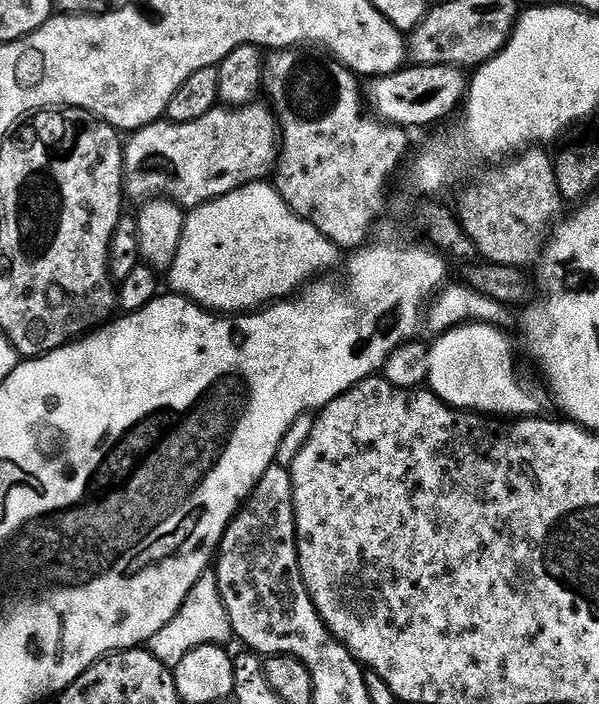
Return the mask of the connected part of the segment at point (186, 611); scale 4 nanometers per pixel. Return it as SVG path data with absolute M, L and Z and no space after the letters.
M209 570L200 575L198 582L194 582L178 614L174 614L174 618L170 618L170 622L166 622L166 626L162 626L162 630L158 630L158 634L148 640L146 648L154 654L154 658L158 658L158 662L175 670L178 662L182 662L182 658L186 658L190 650L198 650L198 646L207 644L224 646L233 636L230 614L226 614L222 594L219 593L218 578L215 571Z

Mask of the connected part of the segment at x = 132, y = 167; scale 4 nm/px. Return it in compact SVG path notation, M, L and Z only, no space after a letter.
M267 103L244 108L217 106L198 122L157 122L135 129L124 144L124 191L127 199L167 198L191 210L248 184L267 181L276 171L282 147L278 117Z

